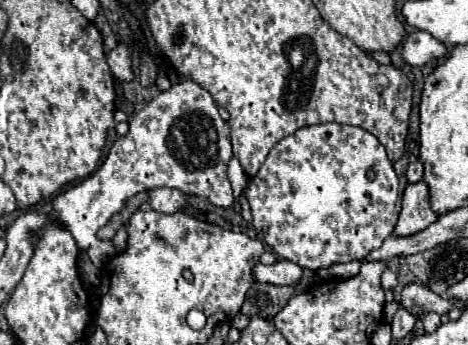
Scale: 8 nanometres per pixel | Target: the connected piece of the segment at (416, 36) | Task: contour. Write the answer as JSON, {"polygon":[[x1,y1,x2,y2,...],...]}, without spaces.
{"polygon":[[413,31,407,35,401,51,403,59,409,65,425,65,431,57,433,59,447,59,449,57,449,47,441,43,439,39,431,37,427,31]]}

